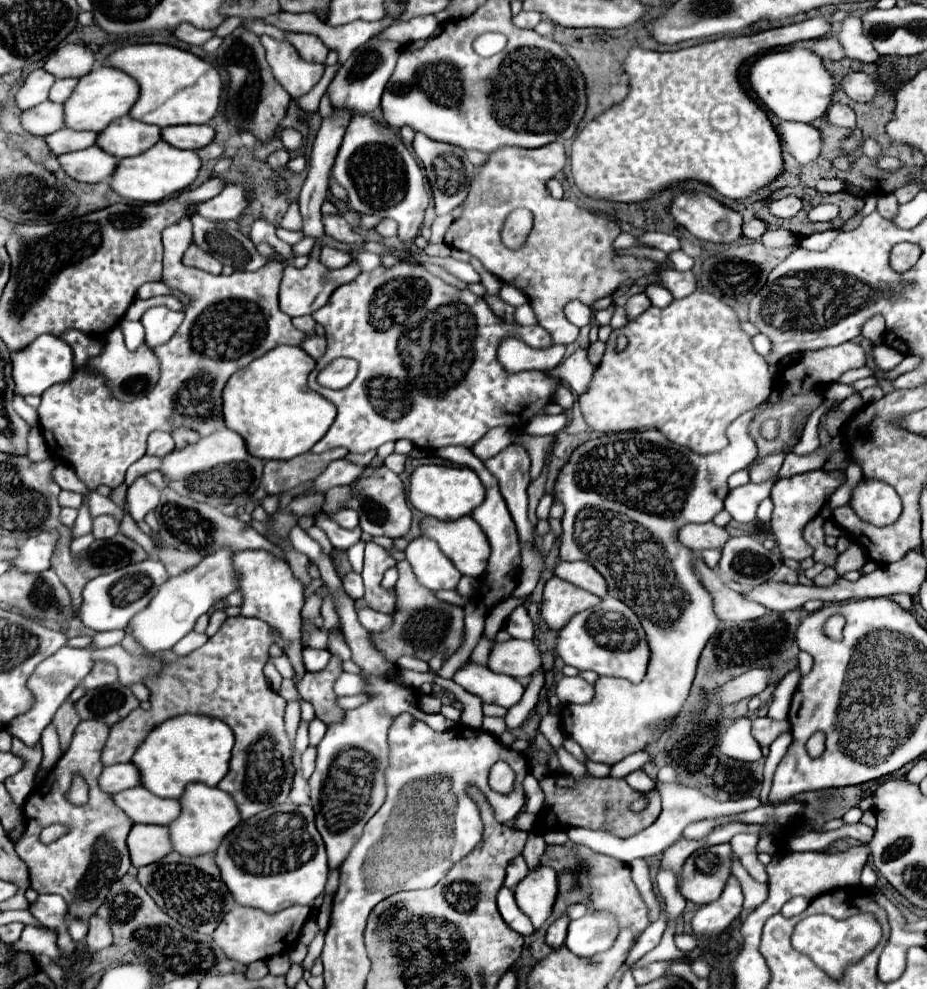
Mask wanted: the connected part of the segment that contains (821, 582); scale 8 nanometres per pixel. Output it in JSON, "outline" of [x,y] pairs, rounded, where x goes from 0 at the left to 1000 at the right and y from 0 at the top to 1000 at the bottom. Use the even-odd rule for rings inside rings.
{"outline":[[[892,572],[886,578],[886,581],[881,581],[877,587],[879,587],[881,594],[894,594],[894,592],[899,592],[903,585],[905,585],[905,579],[903,579],[899,573]]]}

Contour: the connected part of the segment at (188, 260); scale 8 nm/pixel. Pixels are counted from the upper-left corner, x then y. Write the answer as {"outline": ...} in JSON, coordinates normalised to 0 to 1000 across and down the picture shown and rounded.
{"outline":[[[208,246],[202,250],[200,258],[197,258],[197,268],[202,270],[213,270],[219,274],[225,274],[225,266],[223,266],[223,254],[213,252]]]}

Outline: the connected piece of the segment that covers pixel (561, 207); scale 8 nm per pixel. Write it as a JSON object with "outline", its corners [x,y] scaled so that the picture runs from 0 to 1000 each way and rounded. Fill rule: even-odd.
{"outline":[[[603,143],[573,153],[549,149],[530,155],[510,181],[499,217],[489,223],[480,236],[480,246],[484,250],[508,256],[543,286],[560,290],[573,304],[579,329],[605,349],[618,347],[625,339],[625,333],[620,333],[607,316],[614,304],[622,302],[631,308],[640,308],[644,302],[661,298],[672,284],[683,284],[709,272],[707,264],[663,258],[661,244],[670,236],[666,225],[635,215],[633,211],[625,211],[618,203],[597,201],[592,197],[588,185],[609,169],[609,161],[609,151]],[[558,209],[571,211],[577,225],[569,246],[560,254],[551,254],[540,246],[538,236],[545,219]]]}

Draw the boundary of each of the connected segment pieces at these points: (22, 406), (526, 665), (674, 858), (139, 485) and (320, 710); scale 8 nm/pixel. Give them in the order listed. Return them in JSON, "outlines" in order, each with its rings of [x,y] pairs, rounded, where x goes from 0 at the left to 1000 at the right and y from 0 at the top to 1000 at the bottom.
{"outlines":[[[[17,400],[14,404],[14,413],[16,416],[33,431],[40,430],[40,416],[33,414],[26,405],[25,400]]],[[[549,646],[534,650],[525,674],[551,685],[571,685],[584,674],[584,658],[577,648]]],[[[732,848],[732,850],[728,850],[717,862],[715,862],[715,877],[722,877],[722,879],[726,879],[728,881],[728,885],[732,885],[732,881],[735,881],[735,875],[739,873],[739,869],[748,862],[748,860],[752,860],[754,856],[758,856],[758,848],[756,850],[743,850],[743,848]]],[[[150,482],[137,496],[137,507],[139,507],[139,515],[141,515],[141,523],[146,527],[154,527],[154,523],[167,515],[167,511],[172,509],[172,501],[174,494],[169,494],[167,490],[163,490],[156,482]]],[[[359,662],[348,678],[329,680],[320,691],[323,703],[340,715],[340,723],[351,731],[359,731],[370,725],[370,719],[366,719],[366,715],[361,713],[364,703],[359,699],[359,691],[368,680],[368,666]]]]}

